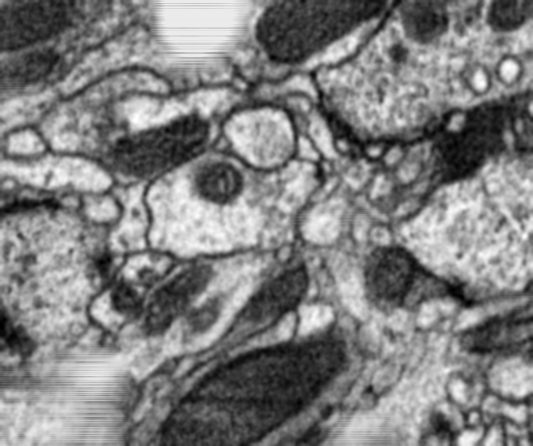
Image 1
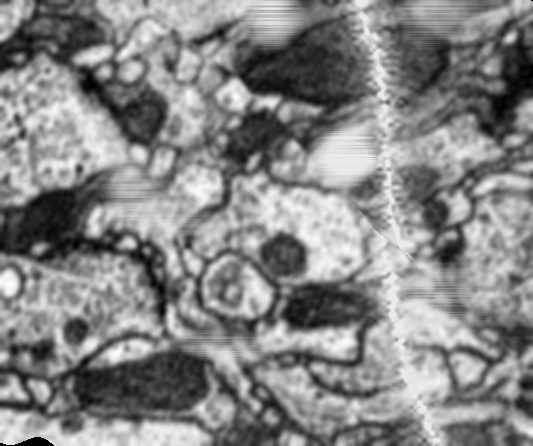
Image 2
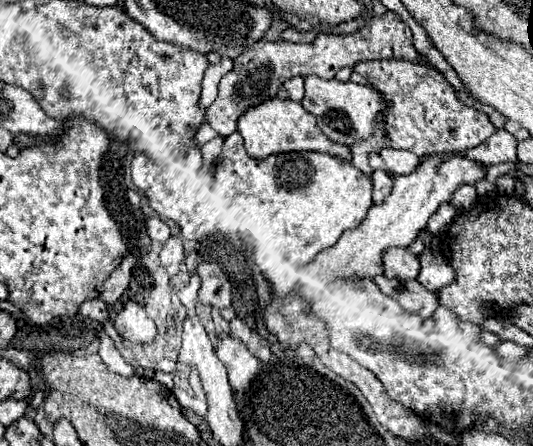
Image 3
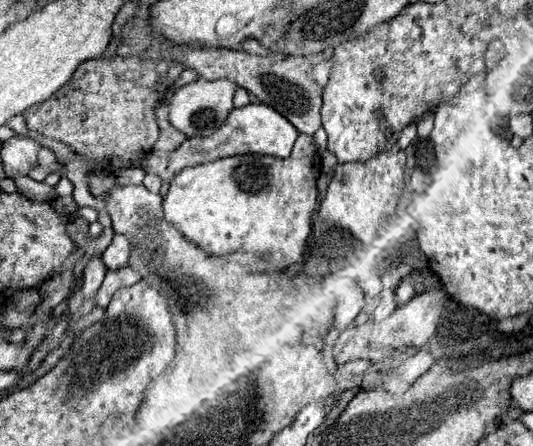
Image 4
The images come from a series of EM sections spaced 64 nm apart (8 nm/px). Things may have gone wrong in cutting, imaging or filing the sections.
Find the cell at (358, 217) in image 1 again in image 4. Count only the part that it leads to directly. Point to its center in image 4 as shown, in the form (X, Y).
(369, 281)

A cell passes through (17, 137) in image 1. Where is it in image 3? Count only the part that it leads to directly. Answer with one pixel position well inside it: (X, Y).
(502, 147)

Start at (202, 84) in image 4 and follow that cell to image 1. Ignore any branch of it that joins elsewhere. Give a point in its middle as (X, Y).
(147, 135)

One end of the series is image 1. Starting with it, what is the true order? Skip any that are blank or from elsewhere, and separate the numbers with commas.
1, 2, 3, 4

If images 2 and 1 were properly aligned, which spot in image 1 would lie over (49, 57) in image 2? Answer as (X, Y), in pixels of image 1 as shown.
(504, 305)

